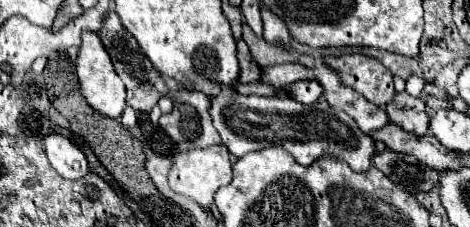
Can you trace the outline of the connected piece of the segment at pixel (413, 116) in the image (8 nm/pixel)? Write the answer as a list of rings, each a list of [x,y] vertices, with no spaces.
[[[396,93],[394,99],[386,105],[386,113],[390,123],[410,131],[414,135],[424,135],[428,131],[428,113],[426,105],[420,97],[412,97],[408,93]]]

